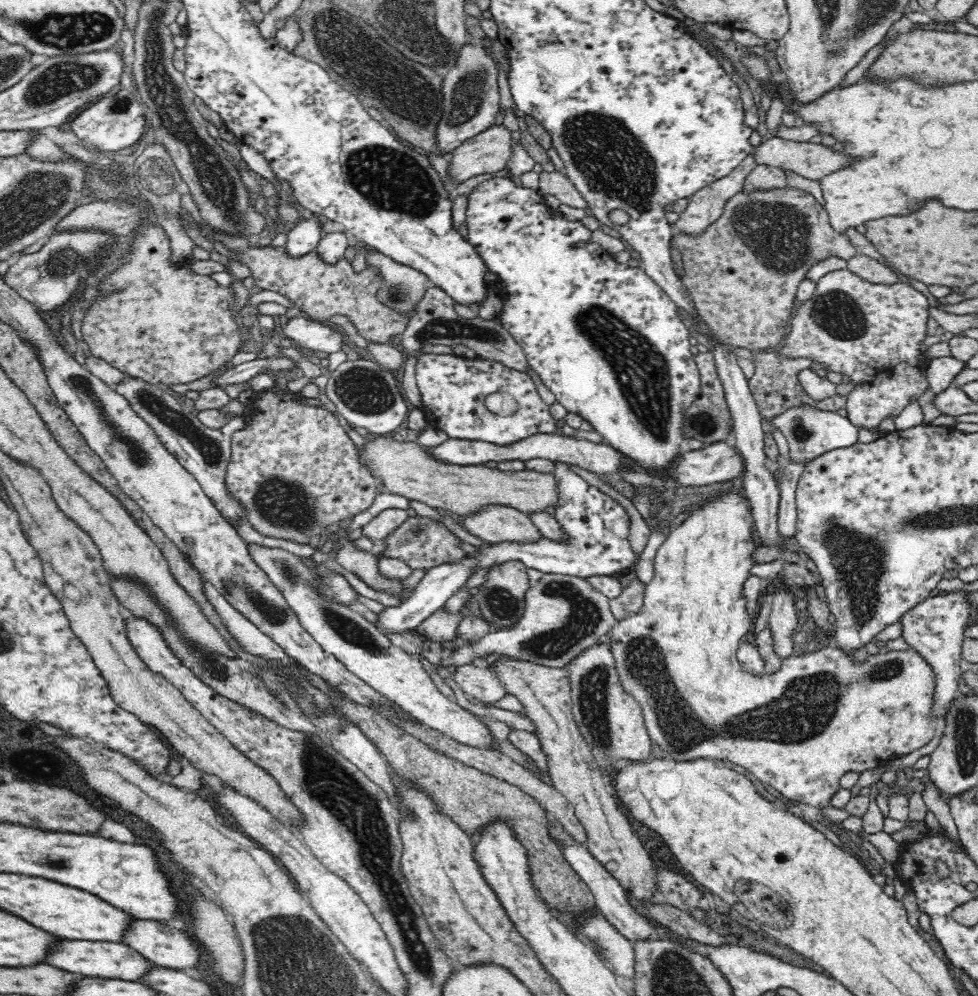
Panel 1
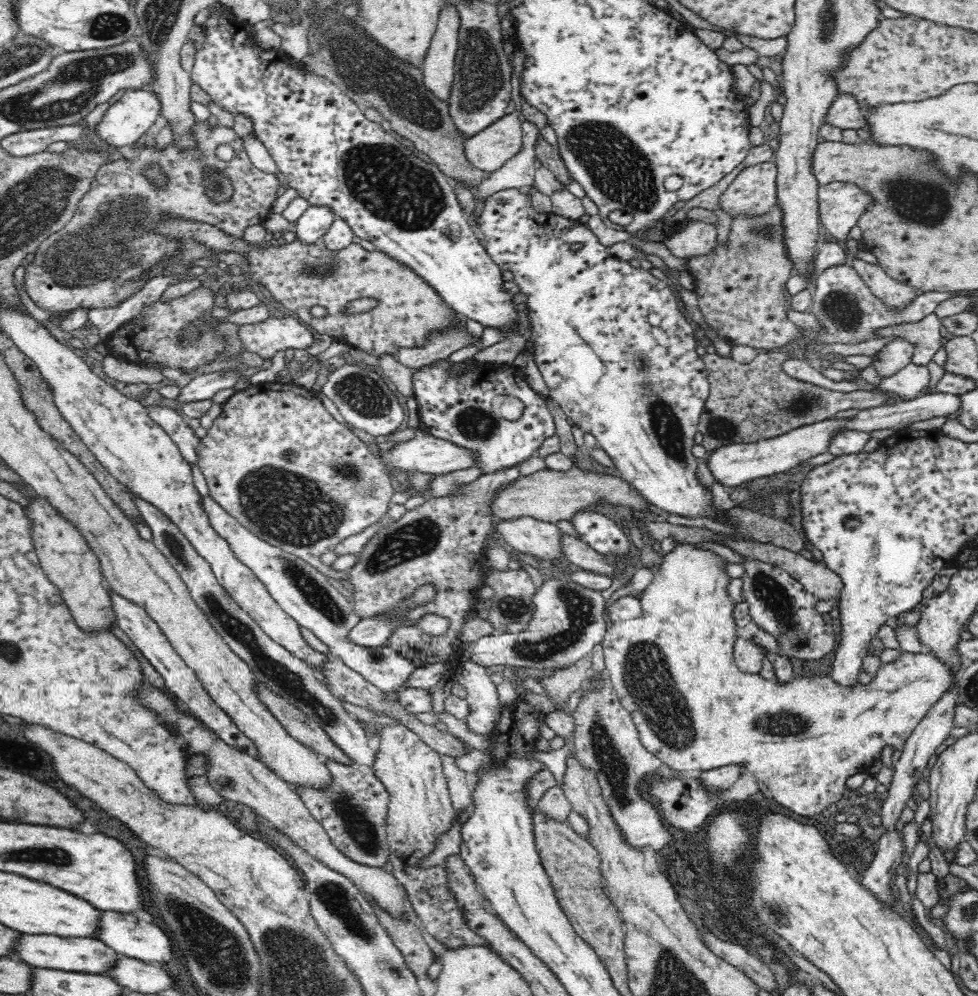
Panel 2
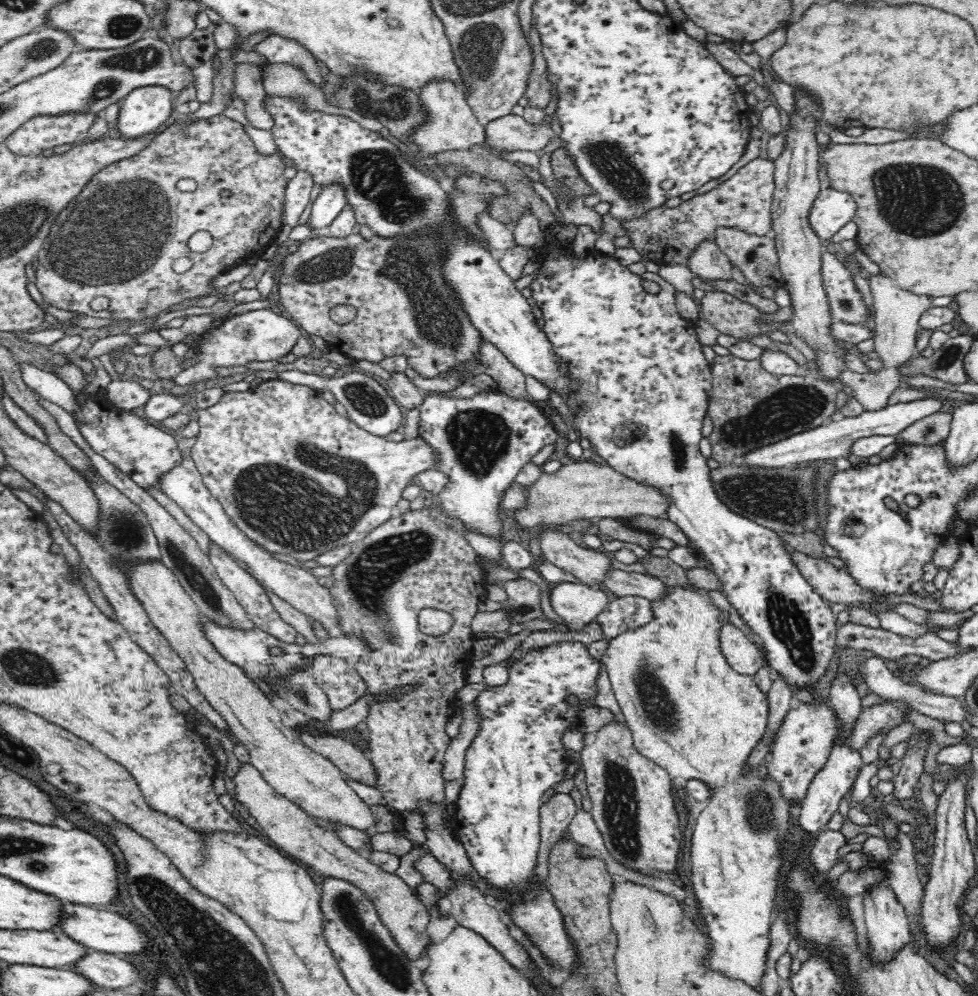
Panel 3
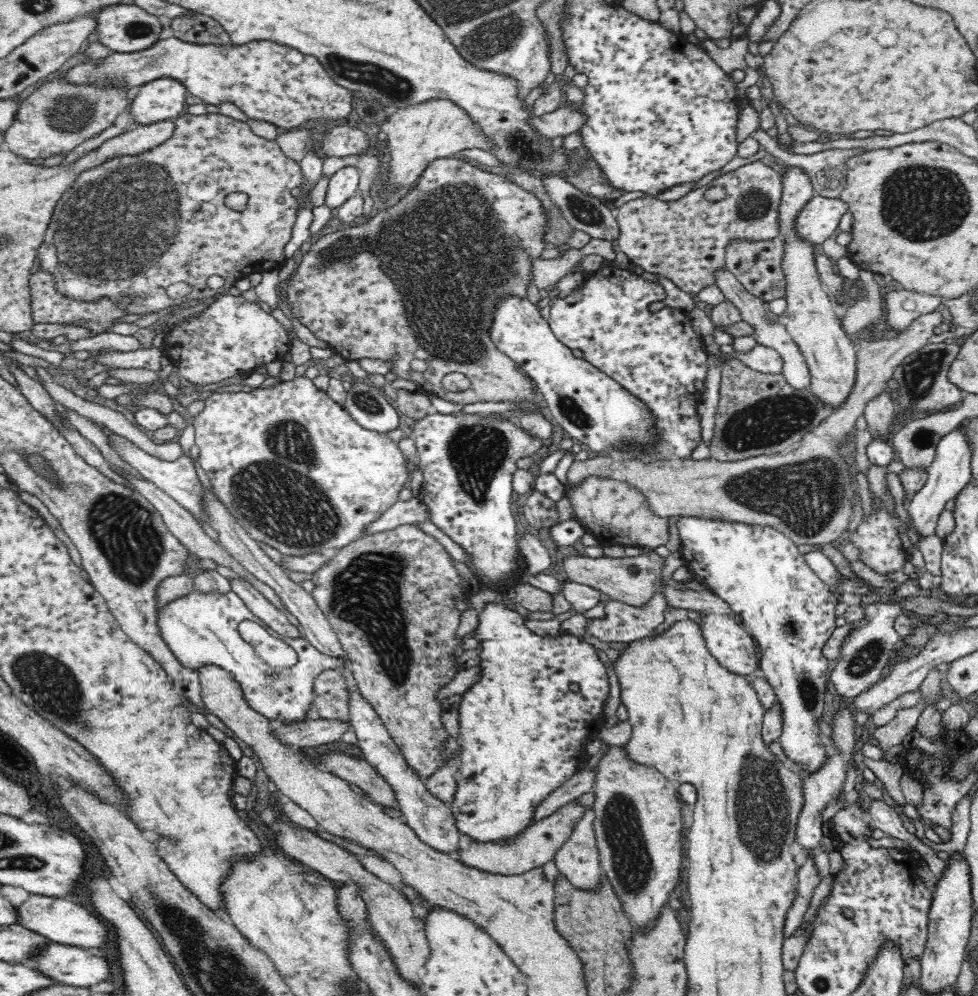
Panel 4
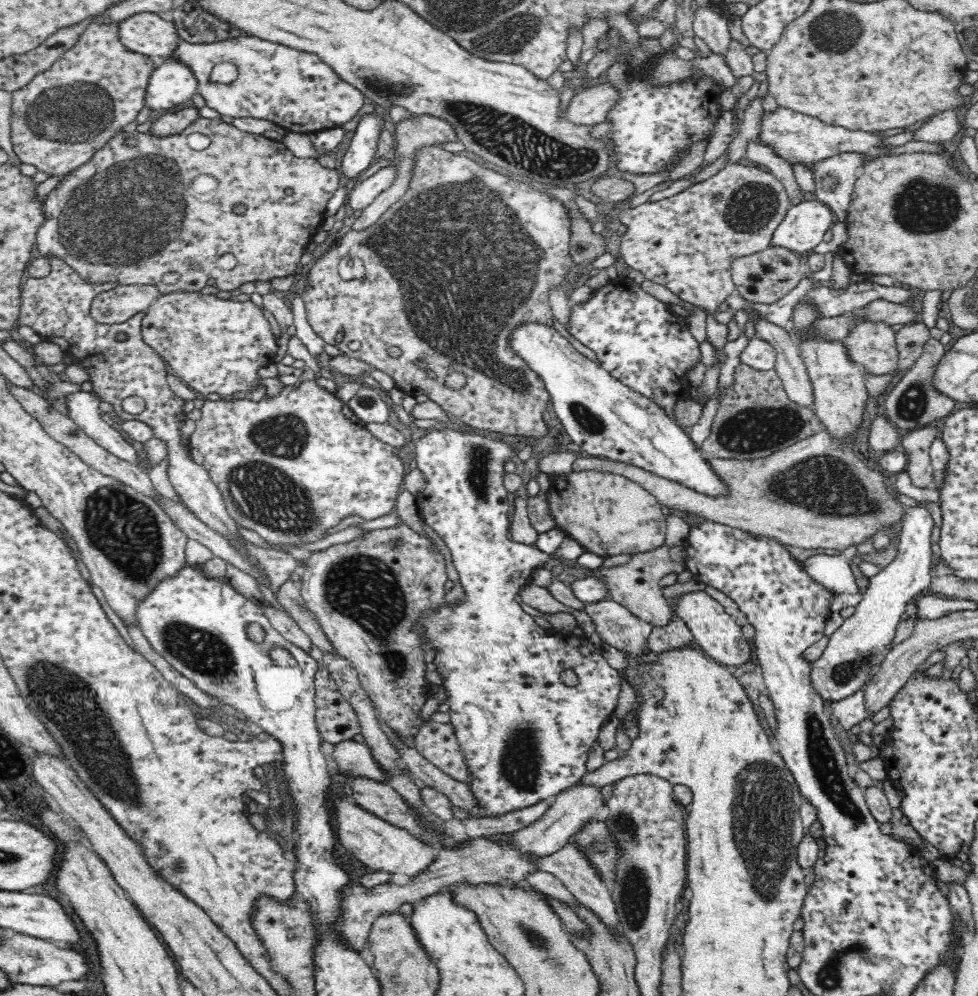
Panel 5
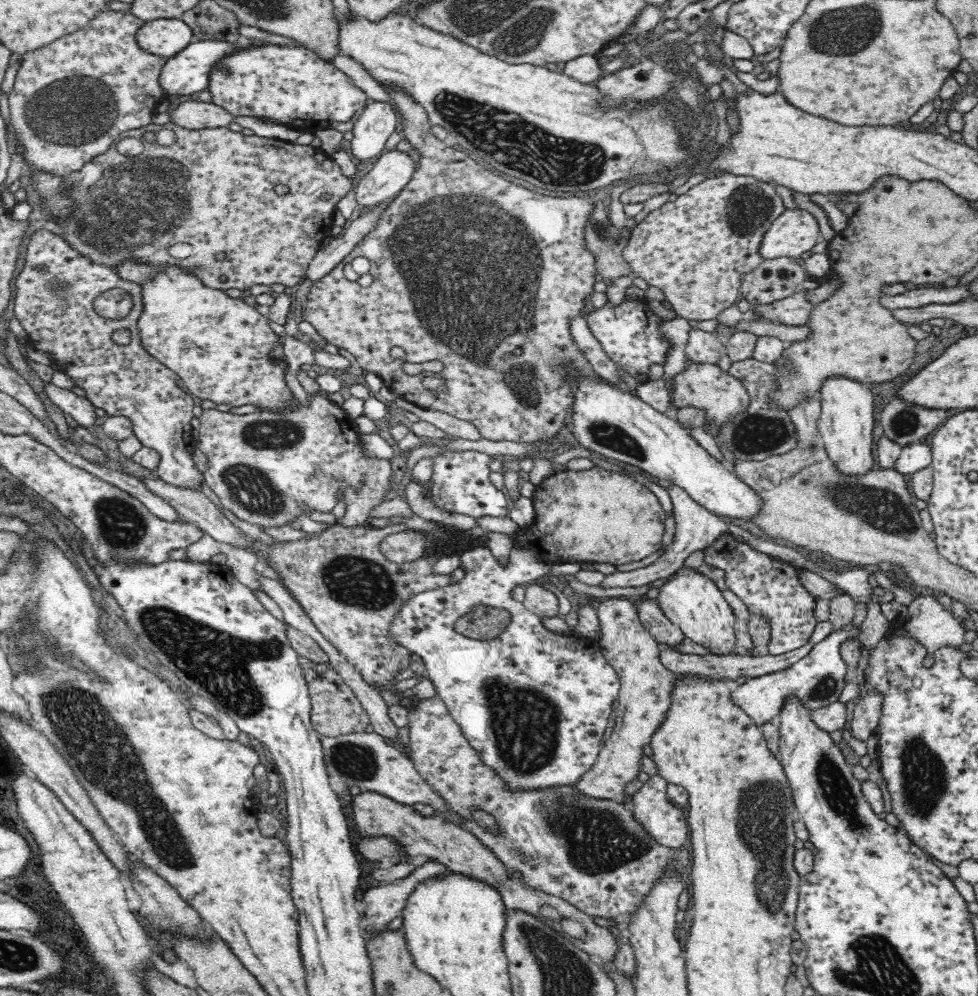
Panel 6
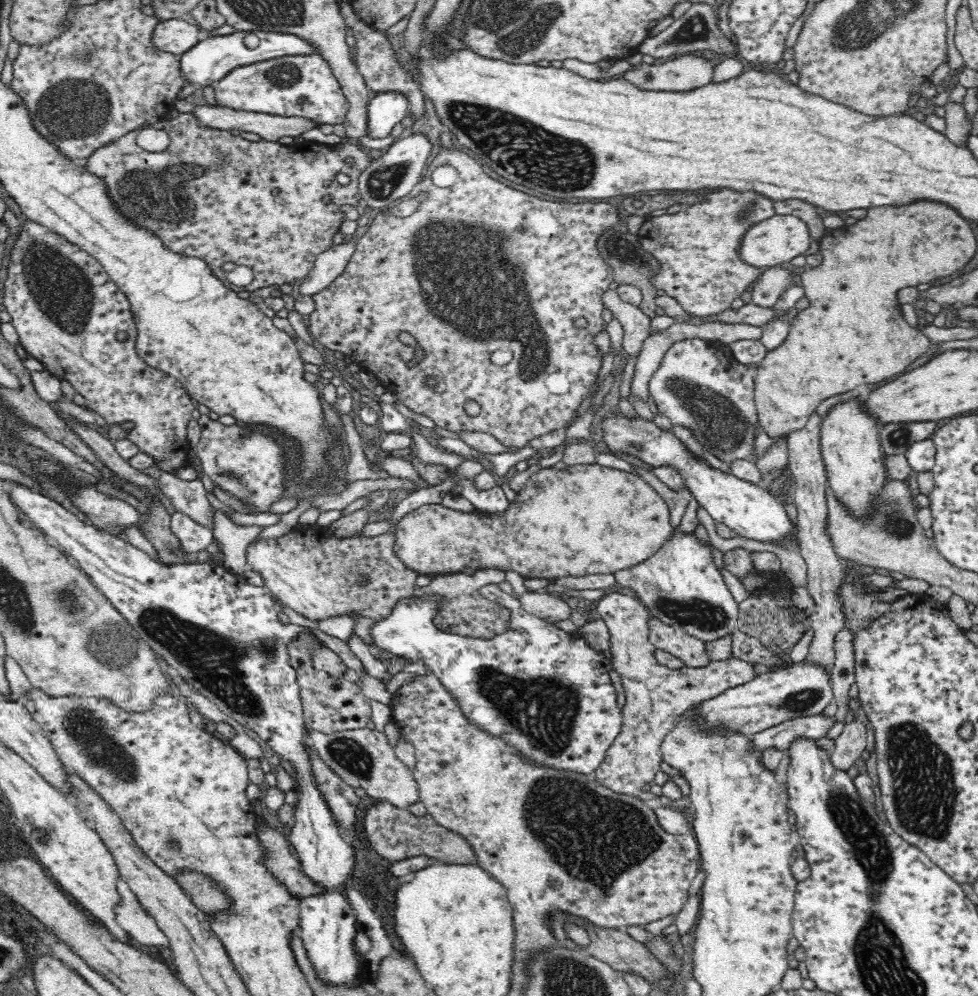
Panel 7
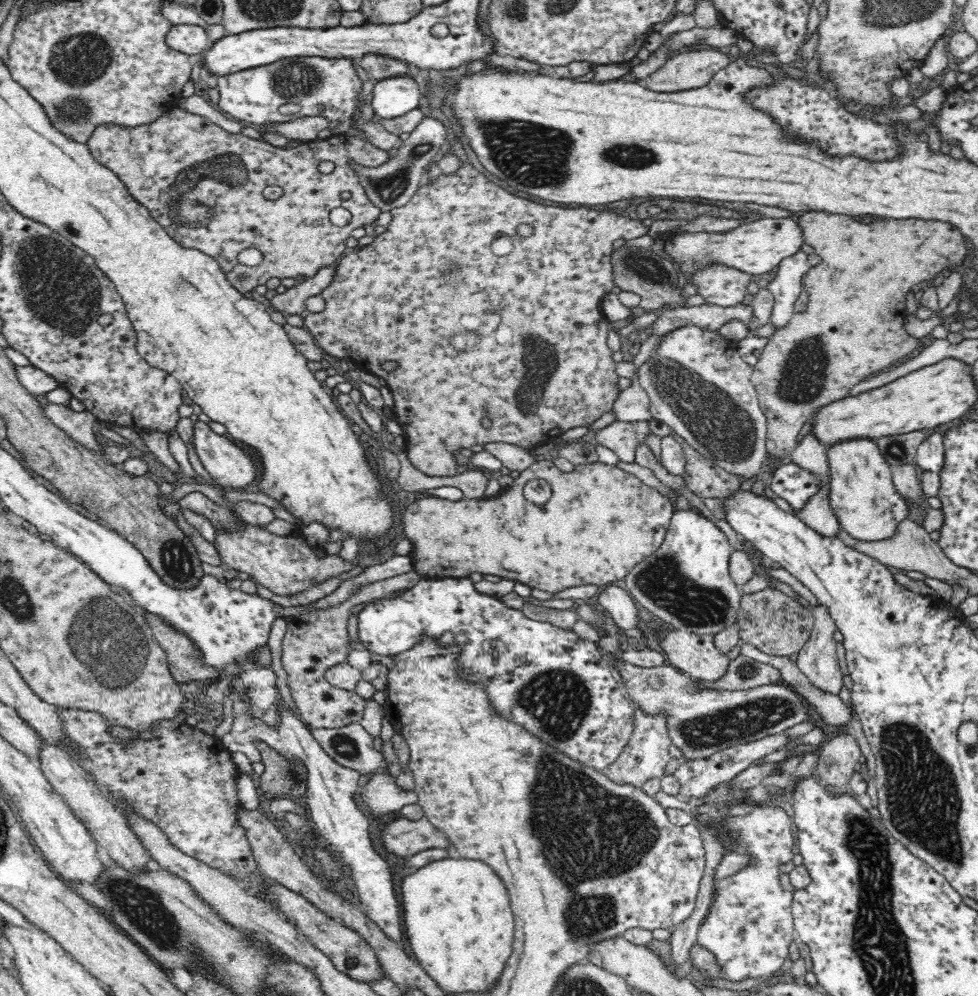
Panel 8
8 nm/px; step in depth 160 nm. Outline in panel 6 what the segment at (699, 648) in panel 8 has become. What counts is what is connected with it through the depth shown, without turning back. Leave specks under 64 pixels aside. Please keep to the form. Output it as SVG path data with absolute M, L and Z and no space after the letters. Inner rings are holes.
M644 594L637 597L628 596L628 599L634 603L640 622L658 644L664 643L670 647L681 644L685 634L664 614L656 598L650 598Z

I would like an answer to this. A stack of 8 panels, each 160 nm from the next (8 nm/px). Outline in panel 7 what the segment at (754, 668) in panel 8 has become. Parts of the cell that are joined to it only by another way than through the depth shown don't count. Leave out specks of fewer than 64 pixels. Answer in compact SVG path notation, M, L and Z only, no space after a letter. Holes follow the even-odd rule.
M613 590L595 602L594 607L596 608L595 615L606 623L610 634L609 654L611 656L608 663L610 668L618 673L620 677L626 696L626 704L621 710L622 728L620 728L618 736L612 740L612 744L608 746L604 761L592 775L596 782L604 788L616 793L642 798L645 797L642 786L652 783L656 774L660 771L660 764L663 762L659 749L660 744L662 744L664 736L674 728L676 720L693 705L711 700L728 691L728 688L734 688L753 680L755 678L754 668L747 661L733 657L727 660L711 661L710 664L701 668L670 669L660 665L660 662L656 660L657 650L649 642L649 627L647 625L651 615L647 606L640 599Z

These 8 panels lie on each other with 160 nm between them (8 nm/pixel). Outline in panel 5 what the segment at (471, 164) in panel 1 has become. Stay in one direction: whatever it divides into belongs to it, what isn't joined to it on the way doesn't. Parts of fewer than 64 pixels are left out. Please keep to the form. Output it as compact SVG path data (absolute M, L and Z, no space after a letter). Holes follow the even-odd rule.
M610 83L577 91L567 100L564 117L580 126L594 126L604 122L608 110L618 100L618 91Z

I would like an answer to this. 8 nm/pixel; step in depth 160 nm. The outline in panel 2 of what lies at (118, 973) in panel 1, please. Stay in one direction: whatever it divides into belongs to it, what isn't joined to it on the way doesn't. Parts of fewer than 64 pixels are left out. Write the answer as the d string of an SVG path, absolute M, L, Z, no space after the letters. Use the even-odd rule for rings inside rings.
M24 934L18 942L18 956L36 968L54 968L66 972L86 973L89 975L106 975L119 959L118 952L106 946L100 939L94 938L60 938L60 936L40 936L40 934Z

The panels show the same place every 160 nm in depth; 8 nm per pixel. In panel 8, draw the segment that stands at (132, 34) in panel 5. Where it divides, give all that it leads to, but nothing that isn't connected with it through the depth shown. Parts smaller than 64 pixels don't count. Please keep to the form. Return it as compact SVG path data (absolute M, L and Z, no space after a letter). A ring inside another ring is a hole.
M174 24L164 36L166 45L187 55L200 55L208 48L206 31L200 25Z

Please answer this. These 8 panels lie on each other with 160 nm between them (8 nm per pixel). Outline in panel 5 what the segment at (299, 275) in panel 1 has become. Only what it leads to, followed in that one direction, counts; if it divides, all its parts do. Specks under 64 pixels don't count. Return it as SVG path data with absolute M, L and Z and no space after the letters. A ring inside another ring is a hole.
M424 148L416 156L416 168L414 168L414 178L410 182L408 191L394 202L380 219L366 229L346 232L338 242L322 253L313 264L310 264L309 272L305 274L308 278L305 290L301 295L304 302L306 319L312 330L320 336L325 344L336 345L344 355L358 358L367 362L374 369L390 375L397 384L397 387L408 394L425 393L432 401L438 403L443 410L452 412L455 418L460 418L460 423L470 426L472 429L488 430L498 432L498 434L509 434L523 436L523 438L540 438L548 432L548 426L544 421L544 410L548 408L550 395L544 387L542 379L532 371L526 361L518 357L510 345L508 336L510 332L520 324L520 322L539 322L551 326L552 314L548 304L550 287L565 287L564 282L568 278L568 270L573 265L570 257L570 232L571 225L567 209L556 199L552 199L542 191L534 190L527 184L516 182L513 178L503 176L496 171L492 171L469 157L459 156L457 153L447 152L442 148ZM344 256L349 256L361 263L362 274L349 281L342 280L337 267ZM424 288L424 290L420 290ZM344 332L342 340L336 340L336 334ZM432 332L432 334L430 334ZM390 348L398 348L400 356L392 356L396 352L390 352ZM422 358L426 360L426 368L432 370L432 374L427 374L424 370L416 367L416 360ZM450 372L464 372L467 376L466 385L460 390L452 390L444 385L444 378Z

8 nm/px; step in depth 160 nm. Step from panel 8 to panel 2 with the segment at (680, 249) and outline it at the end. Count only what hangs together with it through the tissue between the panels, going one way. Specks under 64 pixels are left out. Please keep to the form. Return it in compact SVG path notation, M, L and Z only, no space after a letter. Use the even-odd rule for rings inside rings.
M844 181L820 185L818 188L819 220L824 230L844 244L862 214L876 201L870 193Z

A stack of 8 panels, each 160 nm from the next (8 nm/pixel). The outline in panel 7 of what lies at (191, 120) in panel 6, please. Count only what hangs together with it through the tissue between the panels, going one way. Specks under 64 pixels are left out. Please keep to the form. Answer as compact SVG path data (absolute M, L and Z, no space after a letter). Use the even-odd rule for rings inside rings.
M198 105L190 113L196 117L200 126L223 131L236 129L244 132L254 132L262 139L278 141L282 136L300 136L306 130L312 130L320 124L298 116L278 116L260 112L234 110L226 106Z

